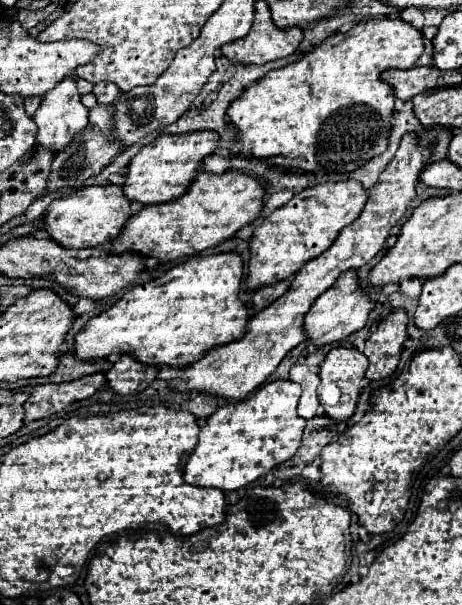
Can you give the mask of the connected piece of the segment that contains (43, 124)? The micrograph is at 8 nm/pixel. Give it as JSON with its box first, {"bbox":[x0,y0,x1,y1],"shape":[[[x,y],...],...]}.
{"bbox":[32,79,88,153],"shape":[[[66,79],[64,83],[58,83],[52,91],[48,91],[48,95],[42,97],[42,105],[32,117],[36,127],[38,127],[36,145],[40,149],[50,149],[52,153],[60,153],[88,125],[88,109],[82,105],[80,99],[82,97],[80,97],[80,93],[76,89],[76,81],[74,79]]]}

